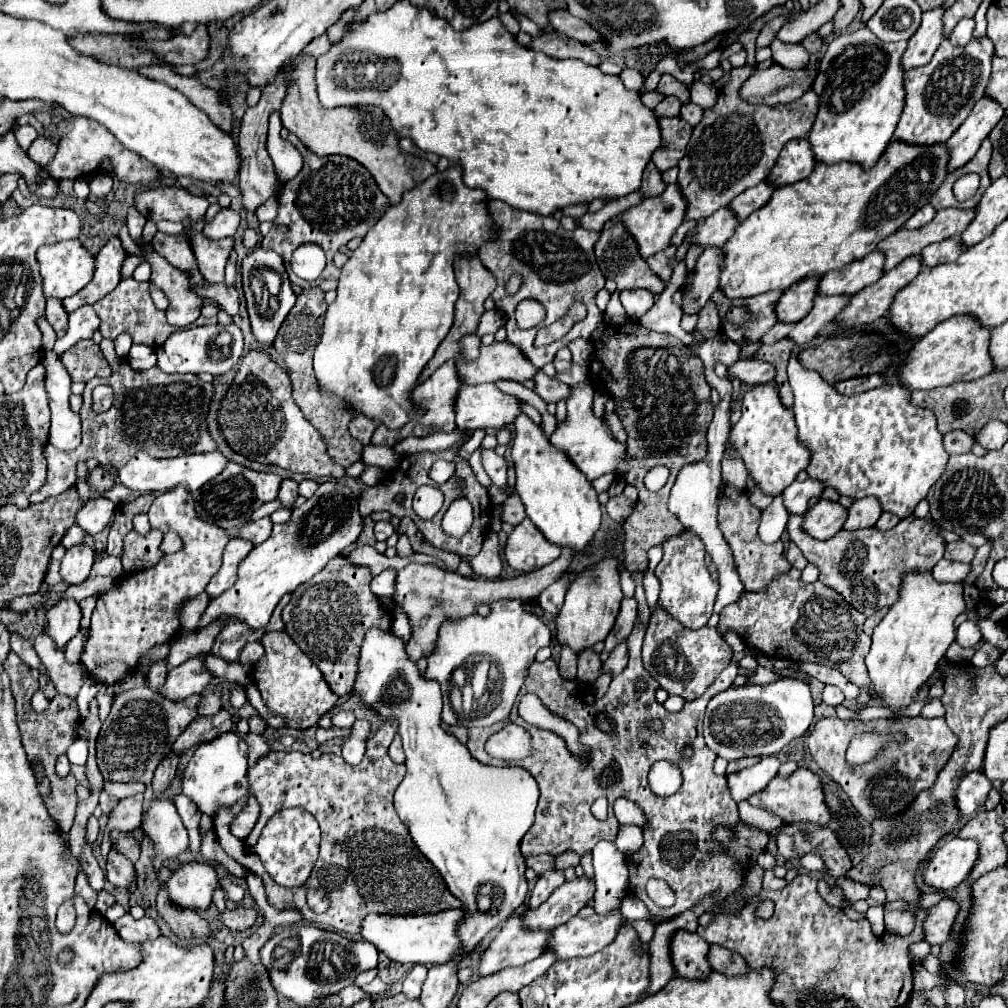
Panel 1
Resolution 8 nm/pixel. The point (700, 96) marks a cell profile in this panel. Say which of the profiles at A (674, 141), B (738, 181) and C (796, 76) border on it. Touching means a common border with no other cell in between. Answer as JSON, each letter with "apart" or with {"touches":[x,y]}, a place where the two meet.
{"A":"apart","B":{"touches":[715,103]},"C":"apart"}

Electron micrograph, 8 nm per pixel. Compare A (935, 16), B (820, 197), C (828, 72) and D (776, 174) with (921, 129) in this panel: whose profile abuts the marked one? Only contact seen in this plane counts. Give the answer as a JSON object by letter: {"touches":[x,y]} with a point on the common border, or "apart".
{"A":{"touches":[930,58]},"B":{"touches":[917,143]},"C":{"touches":[904,105]},"D":"apart"}

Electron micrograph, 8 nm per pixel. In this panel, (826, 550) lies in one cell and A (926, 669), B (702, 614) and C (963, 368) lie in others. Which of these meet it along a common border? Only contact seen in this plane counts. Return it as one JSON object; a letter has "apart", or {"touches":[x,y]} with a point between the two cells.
{"A":{"touches":[903,580]},"B":"apart","C":"apart"}

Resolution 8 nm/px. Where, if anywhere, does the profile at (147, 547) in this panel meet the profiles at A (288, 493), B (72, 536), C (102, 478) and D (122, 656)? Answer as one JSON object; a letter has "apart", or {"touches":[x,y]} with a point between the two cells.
{"A":"apart","B":"apart","C":"apart","D":{"touches":[145,568]}}

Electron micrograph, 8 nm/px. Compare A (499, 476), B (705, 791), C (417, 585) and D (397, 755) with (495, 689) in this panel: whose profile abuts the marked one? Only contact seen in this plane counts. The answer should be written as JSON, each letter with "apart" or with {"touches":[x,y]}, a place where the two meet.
{"A":"apart","B":{"touches":[528,672]},"C":{"touches":[440,628]},"D":"apart"}

